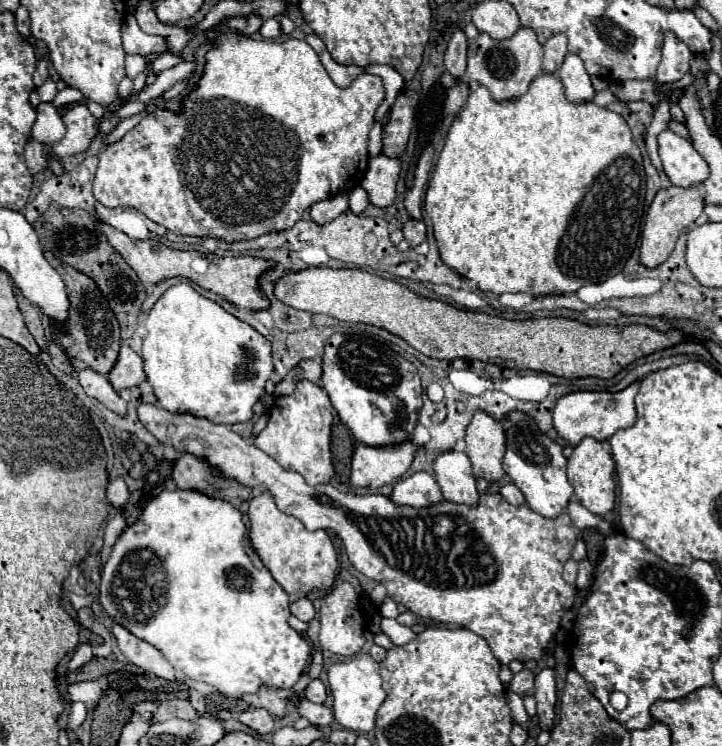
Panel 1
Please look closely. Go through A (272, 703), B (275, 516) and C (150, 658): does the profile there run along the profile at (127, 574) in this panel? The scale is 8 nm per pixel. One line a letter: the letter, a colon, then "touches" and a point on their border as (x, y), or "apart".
A: touches (268, 687)
B: touches (263, 562)
C: touches (145, 642)

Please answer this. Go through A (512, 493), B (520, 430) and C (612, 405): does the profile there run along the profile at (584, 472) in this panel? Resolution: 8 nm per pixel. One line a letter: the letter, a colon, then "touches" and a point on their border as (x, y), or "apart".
A: apart
B: touches (567, 478)
C: touches (589, 436)

